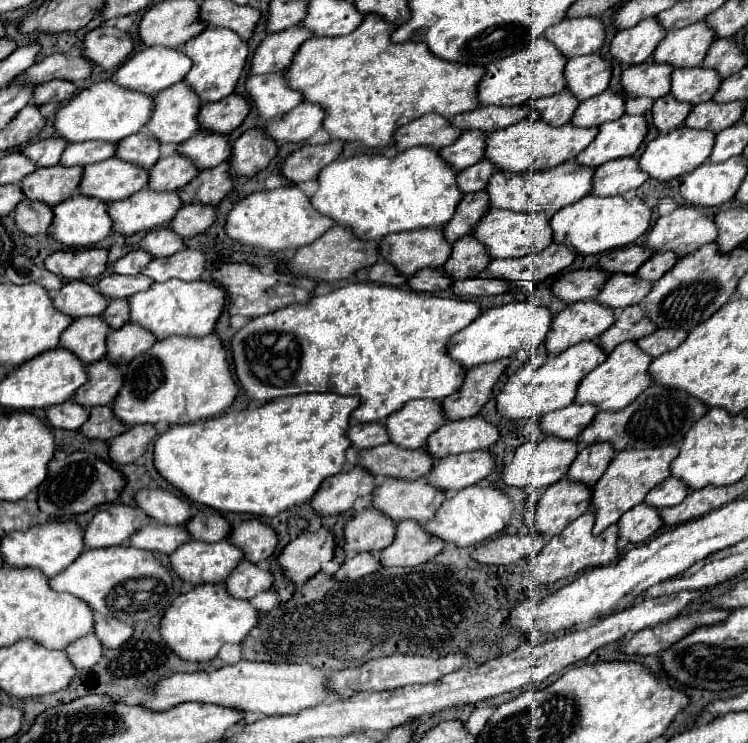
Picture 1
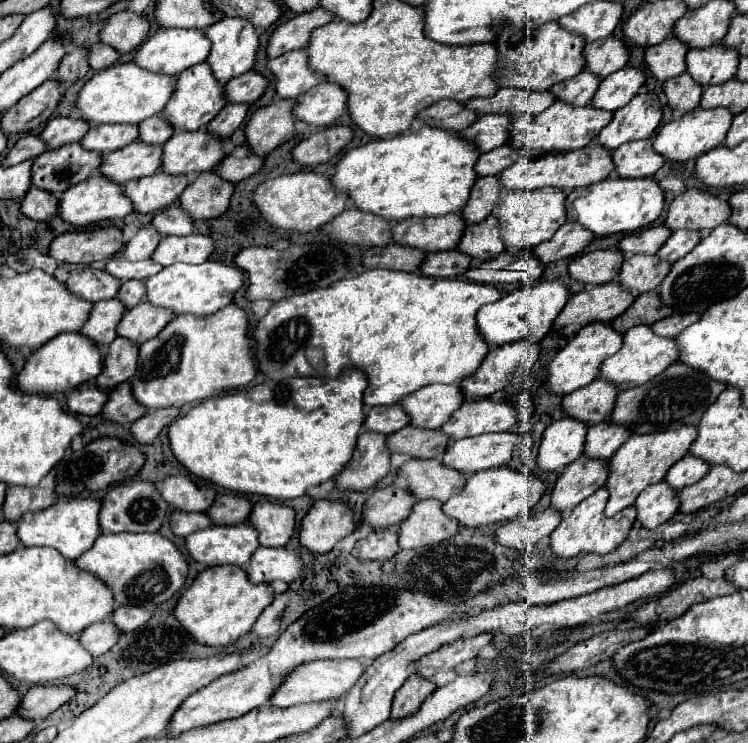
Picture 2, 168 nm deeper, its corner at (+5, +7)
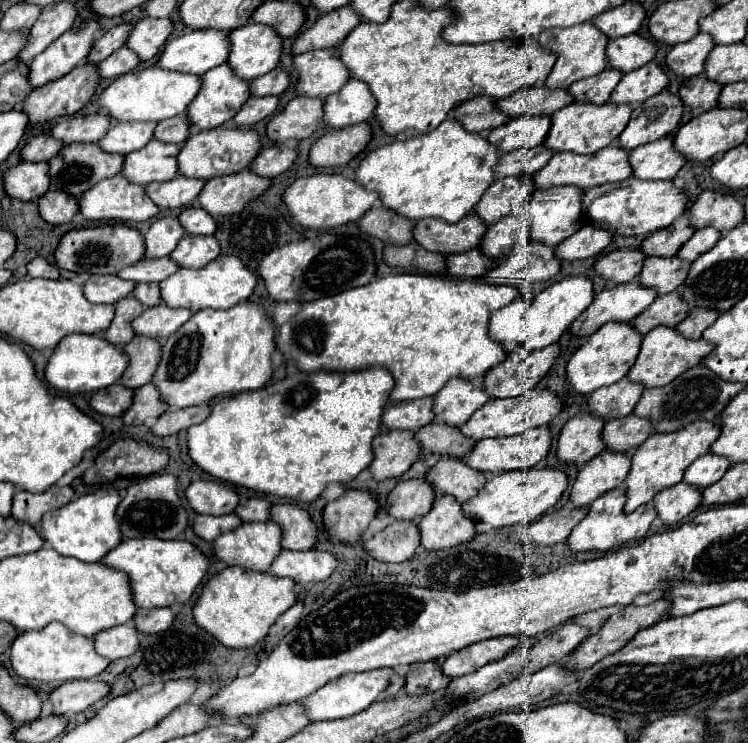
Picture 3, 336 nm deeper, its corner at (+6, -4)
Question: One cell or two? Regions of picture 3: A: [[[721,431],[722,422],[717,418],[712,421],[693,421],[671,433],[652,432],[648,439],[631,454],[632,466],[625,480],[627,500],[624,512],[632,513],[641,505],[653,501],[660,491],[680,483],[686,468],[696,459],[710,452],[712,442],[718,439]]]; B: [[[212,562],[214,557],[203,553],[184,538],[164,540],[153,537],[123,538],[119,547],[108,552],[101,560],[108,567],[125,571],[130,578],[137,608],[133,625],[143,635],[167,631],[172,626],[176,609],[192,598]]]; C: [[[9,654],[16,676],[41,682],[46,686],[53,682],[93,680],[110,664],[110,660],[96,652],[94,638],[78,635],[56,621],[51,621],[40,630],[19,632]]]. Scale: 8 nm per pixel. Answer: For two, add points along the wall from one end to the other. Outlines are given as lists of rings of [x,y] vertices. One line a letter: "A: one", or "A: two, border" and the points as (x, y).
A: one
B: two, border (137, 608), (170, 606), (175, 609)
C: one

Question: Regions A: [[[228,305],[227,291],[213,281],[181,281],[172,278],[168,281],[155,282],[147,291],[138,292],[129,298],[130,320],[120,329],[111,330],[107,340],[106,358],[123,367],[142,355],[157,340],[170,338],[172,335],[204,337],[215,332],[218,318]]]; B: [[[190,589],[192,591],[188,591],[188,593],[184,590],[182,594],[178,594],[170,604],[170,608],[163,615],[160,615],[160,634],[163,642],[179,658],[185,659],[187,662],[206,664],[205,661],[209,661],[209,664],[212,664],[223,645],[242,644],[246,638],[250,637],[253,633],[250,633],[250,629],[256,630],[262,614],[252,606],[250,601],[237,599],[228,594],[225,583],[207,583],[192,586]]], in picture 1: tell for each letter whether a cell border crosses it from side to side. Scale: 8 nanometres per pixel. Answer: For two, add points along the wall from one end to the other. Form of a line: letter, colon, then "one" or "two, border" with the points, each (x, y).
A: two, border (131, 322), (144, 326), (157, 339)
B: one

